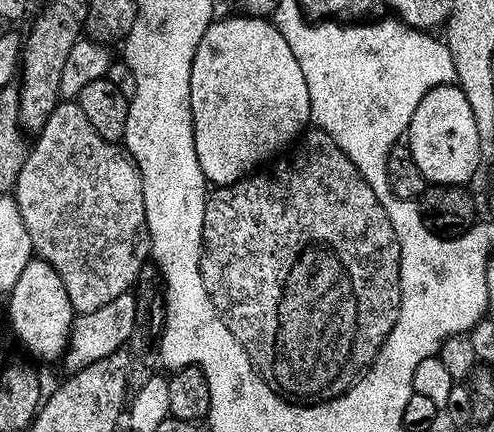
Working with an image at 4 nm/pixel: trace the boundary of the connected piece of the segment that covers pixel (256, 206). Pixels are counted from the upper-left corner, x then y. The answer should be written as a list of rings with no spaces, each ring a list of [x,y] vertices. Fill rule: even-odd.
[[[309,131],[300,138],[300,145],[301,150],[298,153],[290,152],[269,167],[274,169],[266,168],[239,183],[218,188],[214,192],[217,194],[208,198],[205,207],[205,246],[201,252],[201,270],[203,283],[207,283],[207,291],[215,307],[229,322],[229,328],[233,330],[237,342],[244,347],[246,355],[253,360],[257,374],[277,394],[286,399],[296,399],[301,403],[324,403],[336,401],[365,376],[379,351],[395,331],[397,321],[401,317],[401,243],[395,235],[395,227],[384,204],[377,198],[373,188],[365,182],[365,176],[358,171],[355,163],[351,163],[349,156],[339,147],[339,143],[331,139],[331,135]]]

